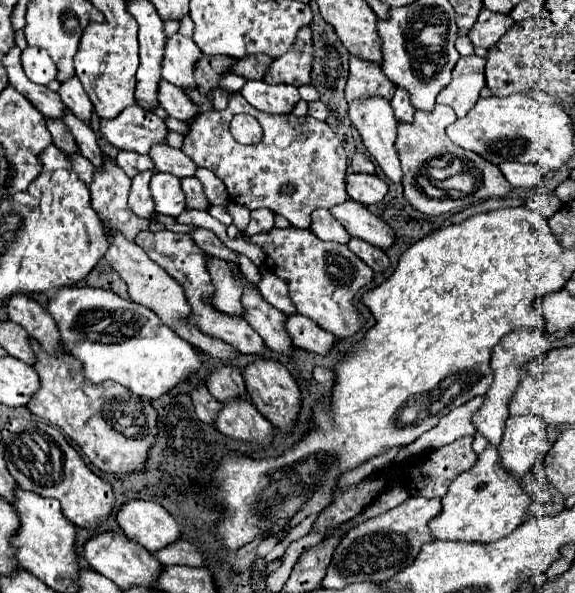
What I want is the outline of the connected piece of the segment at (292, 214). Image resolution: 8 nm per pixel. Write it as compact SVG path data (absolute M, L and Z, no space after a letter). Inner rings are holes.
M239 92L229 96L225 110L211 110L199 116L191 124L181 150L197 166L207 168L217 178L221 178L233 202L243 204L249 210L269 208L275 214L285 216L295 228L307 228L315 208L331 208L349 198L345 192L347 156L339 138L325 122L319 122L311 116L297 118L293 112L263 114ZM241 112L259 120L263 128L263 138L259 144L243 146L231 136L229 122ZM287 184L293 188L291 194L283 192Z

